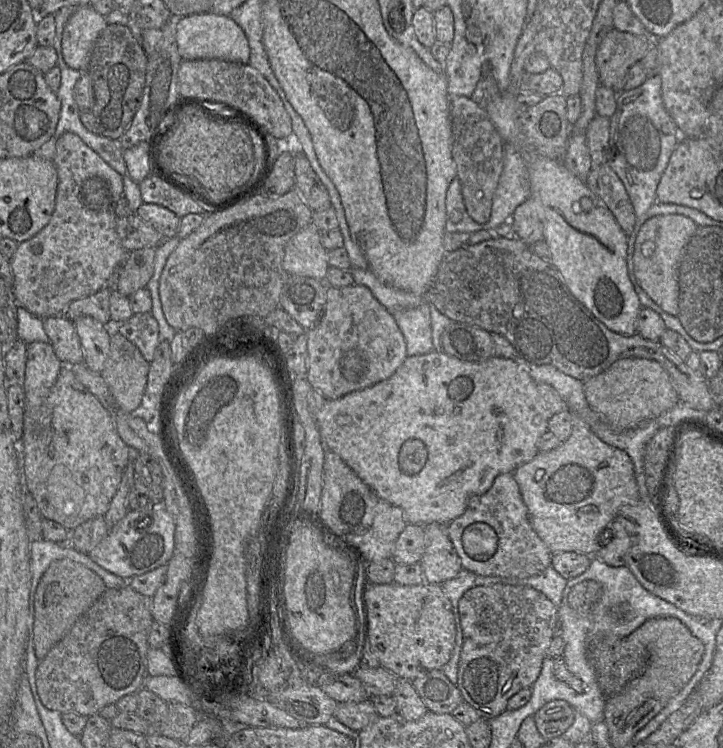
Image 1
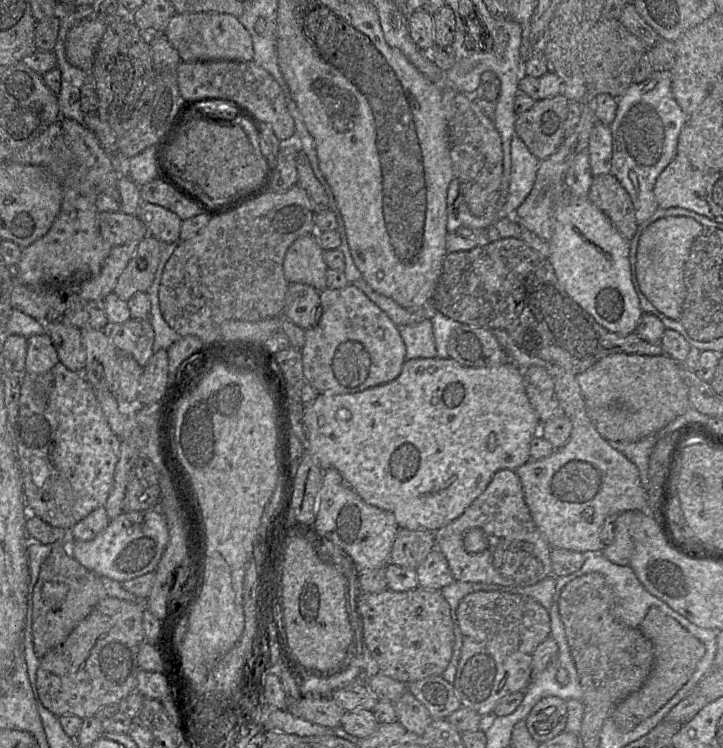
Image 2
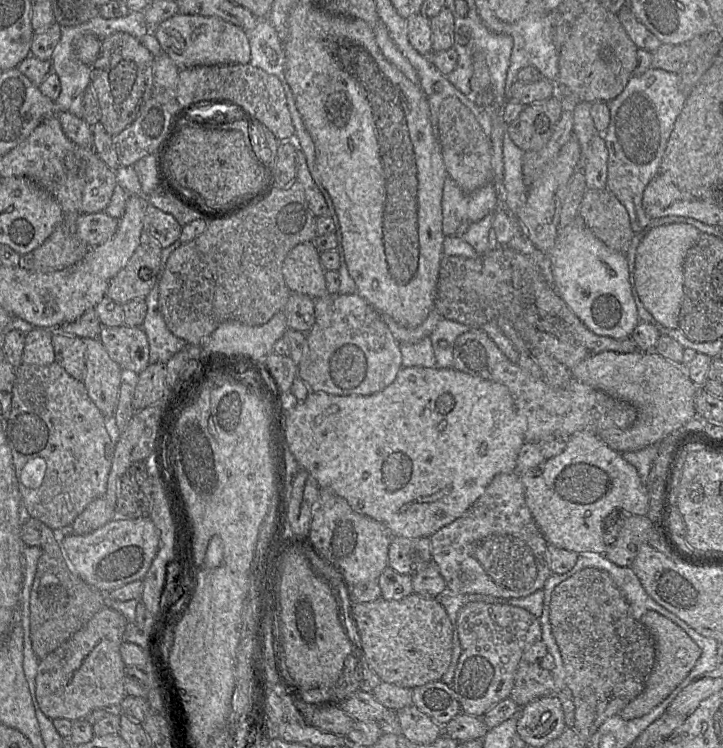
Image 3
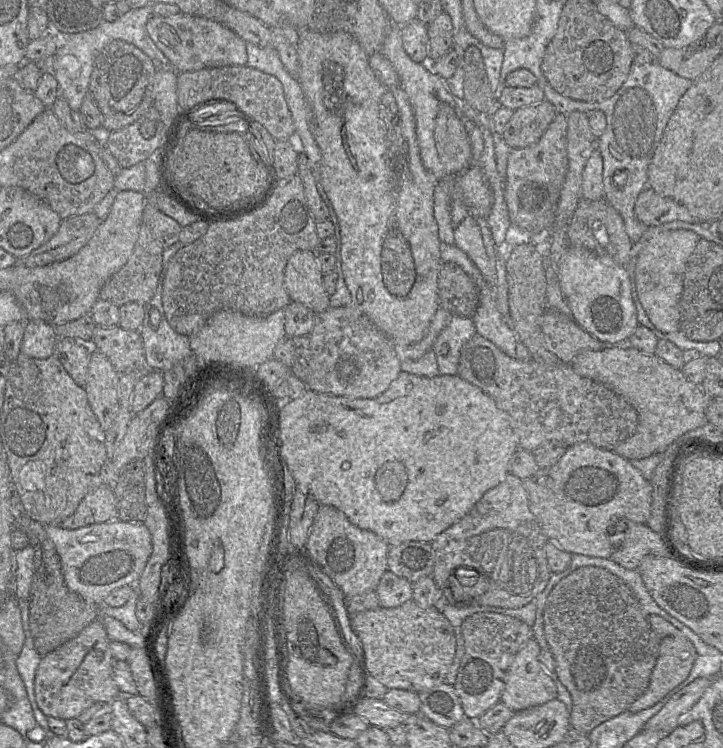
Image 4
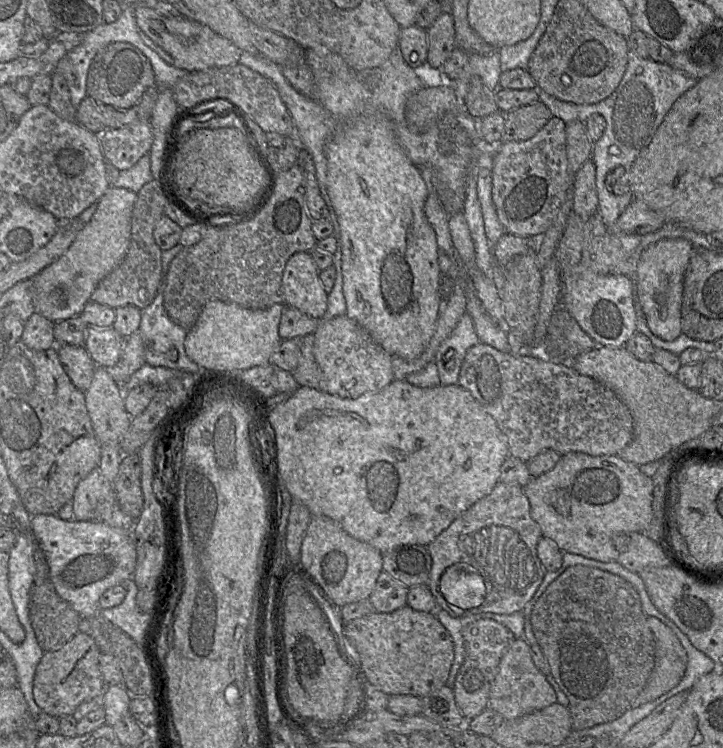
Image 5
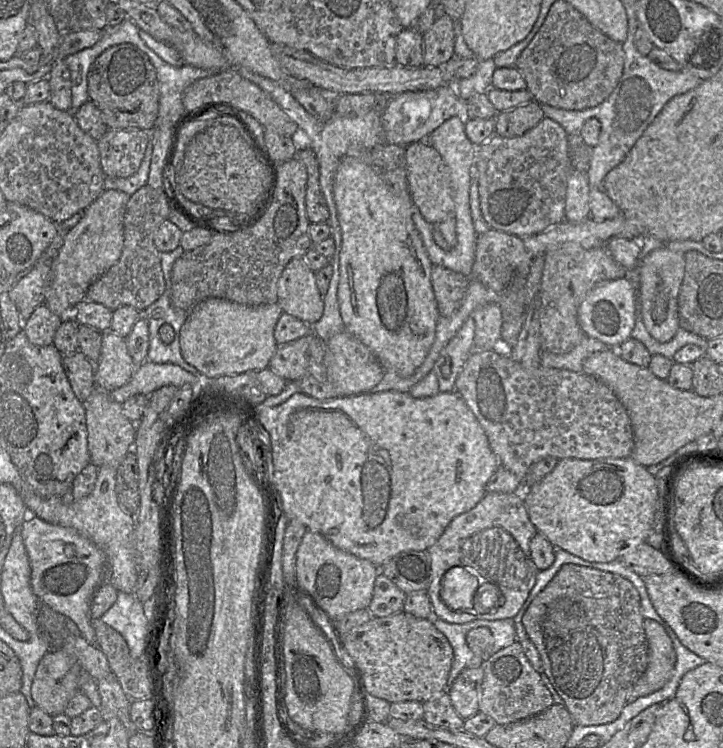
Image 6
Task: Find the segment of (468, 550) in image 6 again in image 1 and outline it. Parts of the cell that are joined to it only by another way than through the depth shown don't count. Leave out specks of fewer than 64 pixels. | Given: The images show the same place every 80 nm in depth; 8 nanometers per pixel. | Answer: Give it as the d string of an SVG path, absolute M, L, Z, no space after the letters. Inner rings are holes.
M511 472L499 474L491 487L482 495L473 496L468 502L465 512L447 525L447 533L453 547L461 560L462 569L481 576L496 576L502 578L526 579L541 574L552 563L552 552L538 536L529 520L529 513L523 502L519 485ZM483 522L491 526L497 535L497 548L495 553L486 560L475 560L467 555L462 547L462 533L472 523Z

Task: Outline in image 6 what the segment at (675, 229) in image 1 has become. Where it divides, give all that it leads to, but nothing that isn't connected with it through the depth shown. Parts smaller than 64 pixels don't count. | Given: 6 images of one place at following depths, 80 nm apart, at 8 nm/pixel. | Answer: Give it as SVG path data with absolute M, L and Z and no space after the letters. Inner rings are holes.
M659 248L651 251L647 256L640 257L634 272L637 294L641 300L644 325L648 333L658 342L669 342L679 328L678 297L680 286L684 278L685 258L680 252Z

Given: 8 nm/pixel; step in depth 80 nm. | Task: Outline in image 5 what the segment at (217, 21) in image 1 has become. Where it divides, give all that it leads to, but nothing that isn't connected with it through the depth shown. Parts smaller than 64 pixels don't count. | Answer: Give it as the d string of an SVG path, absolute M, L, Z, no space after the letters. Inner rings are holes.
M151 5L134 6L138 27L174 59L174 66L188 72L239 63L242 50L210 27L186 17L169 18L158 13Z

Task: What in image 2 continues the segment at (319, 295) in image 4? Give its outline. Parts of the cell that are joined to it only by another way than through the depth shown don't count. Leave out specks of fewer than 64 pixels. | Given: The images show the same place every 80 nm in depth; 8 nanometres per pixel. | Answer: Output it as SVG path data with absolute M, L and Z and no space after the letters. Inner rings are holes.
M316 233L297 238L287 249L283 271L289 283L302 283L322 291L327 287L323 249L318 244Z

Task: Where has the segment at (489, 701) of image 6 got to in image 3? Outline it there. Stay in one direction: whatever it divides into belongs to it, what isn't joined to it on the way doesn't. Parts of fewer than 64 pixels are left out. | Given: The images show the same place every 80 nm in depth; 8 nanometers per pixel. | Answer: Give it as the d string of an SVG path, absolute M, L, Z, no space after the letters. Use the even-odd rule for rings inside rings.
M542 640L534 642L523 653L515 675L510 698L521 708L540 697L553 694L554 679L544 667L548 653Z

